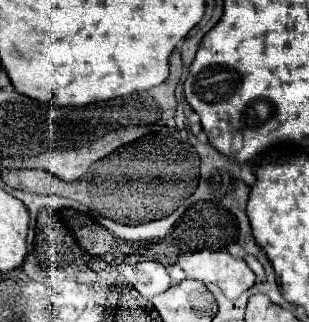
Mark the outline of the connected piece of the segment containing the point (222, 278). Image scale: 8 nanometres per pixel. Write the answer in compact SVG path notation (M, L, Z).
M196 251L178 257L182 271L202 283L216 283L226 297L236 299L256 283L244 259L234 259L228 251Z

